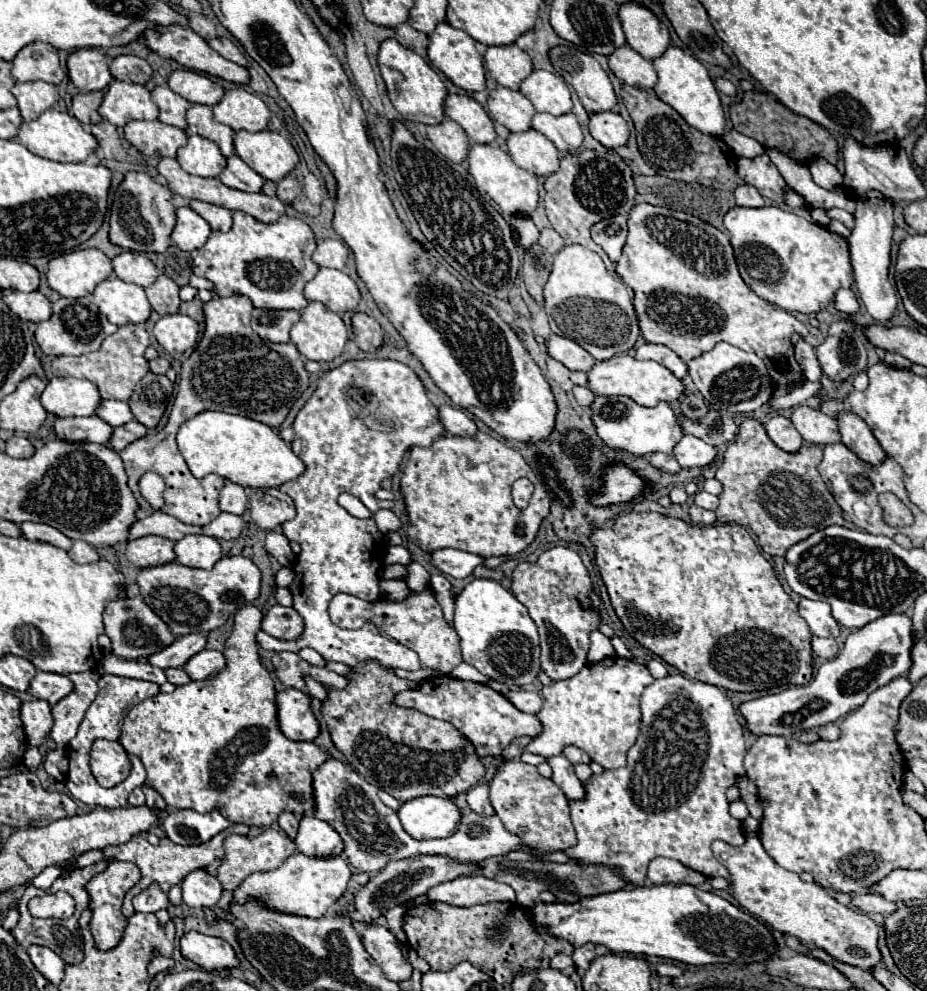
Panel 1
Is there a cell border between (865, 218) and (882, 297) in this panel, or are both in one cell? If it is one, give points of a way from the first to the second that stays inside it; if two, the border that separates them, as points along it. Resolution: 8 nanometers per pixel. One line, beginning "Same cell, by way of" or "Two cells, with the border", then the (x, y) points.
Same cell, by way of (869, 258)

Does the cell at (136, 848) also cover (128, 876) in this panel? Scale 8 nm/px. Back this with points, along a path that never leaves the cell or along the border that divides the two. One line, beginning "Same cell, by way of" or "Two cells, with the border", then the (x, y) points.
Two cells, with the border (109, 861), (133, 862), (138, 866), (142, 875), (140, 882), (133, 888), (130, 888), (122, 904), (122, 914), (128, 919)

